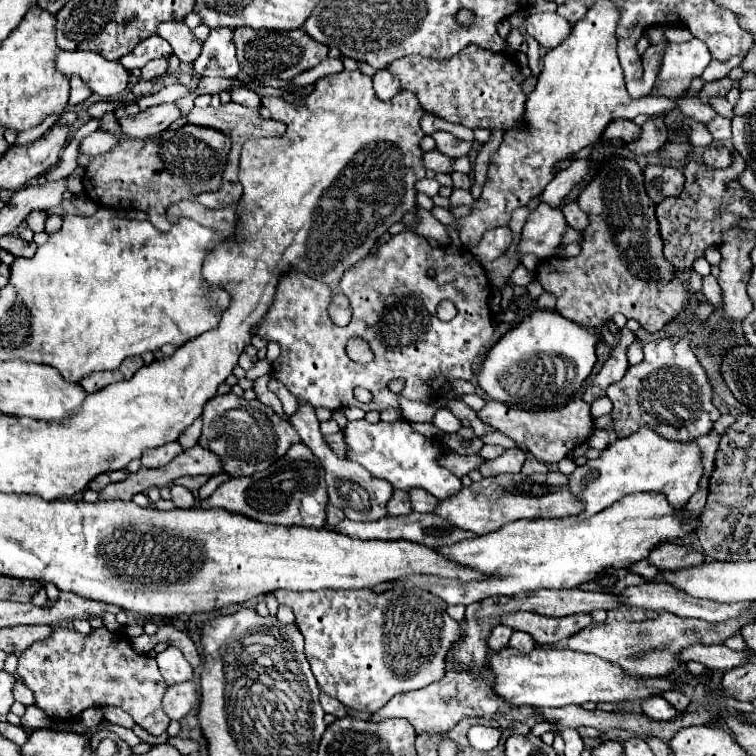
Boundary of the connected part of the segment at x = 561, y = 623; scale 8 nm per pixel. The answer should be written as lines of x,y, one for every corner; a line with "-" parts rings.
511,613
501,619
503,625
509,625
515,631
525,631
529,633
535,643
539,645
555,645
581,629
593,625
593,617
589,613
577,613
577,615
567,615
567,617
543,617
535,613

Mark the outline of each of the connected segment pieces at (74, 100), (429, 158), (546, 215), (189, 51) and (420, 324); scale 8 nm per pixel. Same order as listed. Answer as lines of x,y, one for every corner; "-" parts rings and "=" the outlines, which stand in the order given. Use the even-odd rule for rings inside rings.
73,75
69,81
71,81
71,97
69,97
69,103
71,103
71,105
81,105
81,103
85,103
85,101
89,99
89,95
91,95
89,85
87,85
83,79
75,77
75,75
=
437,149
425,151
421,161
423,161
425,169
433,169
435,173
451,173
451,159
447,155
439,153
=
541,203
527,219
521,243
517,245
519,257
521,255
535,255
537,259
547,259
555,255
555,247
561,241
561,235
565,231
565,217
561,209
551,209
549,205
=
177,21
163,23
163,25
159,25
157,35
171,43
173,53
175,53
183,63
195,61
195,59
199,57
199,53
201,53
199,41
193,37
191,29
189,29
185,23
177,23
=
403,231
343,273
341,291
349,299
353,317
347,327
339,327
329,317
333,289
323,281
305,277
297,269
289,269
279,277
269,313
255,327
257,337
267,343
279,343
281,355
273,363
271,373
253,381
253,391
259,401
281,417
285,411
277,395
267,389
269,379
279,379
301,401
329,411
343,407
361,407
363,411
397,409
401,397
427,403
433,397
433,389
435,395
441,395
457,379
475,379
473,363
493,337
487,285
487,273
471,251
455,245
433,249
425,237
-
427,269
435,269
435,277
429,277
-
443,299
451,299
457,307
457,317
449,323
443,323
435,313
435,307
-
353,337
369,341
375,355
371,363
349,359
345,347
-
389,377
405,379
403,393
395,395
387,389
-
355,387
369,389
373,401
361,405
353,397

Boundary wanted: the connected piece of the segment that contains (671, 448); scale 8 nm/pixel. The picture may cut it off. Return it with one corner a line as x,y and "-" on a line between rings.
639,429
631,437
613,441
599,459
577,467
569,475
569,485
571,493
583,503
577,517
587,519
631,493
663,493
671,507
683,509
689,497
699,489
697,483
701,475
701,453
697,445
667,441
651,429

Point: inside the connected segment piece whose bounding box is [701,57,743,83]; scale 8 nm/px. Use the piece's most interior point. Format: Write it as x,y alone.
716,70

